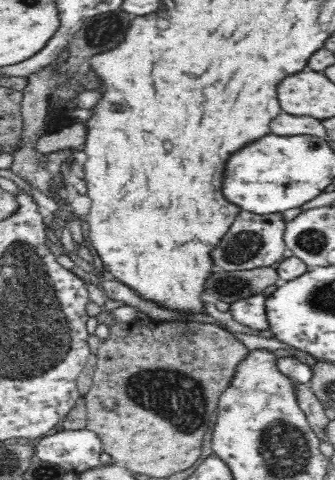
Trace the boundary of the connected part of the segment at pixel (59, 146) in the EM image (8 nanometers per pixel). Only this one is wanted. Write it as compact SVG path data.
M87 122L67 125L55 133L43 134L37 141L37 151L51 153L65 149L78 149L86 143Z

